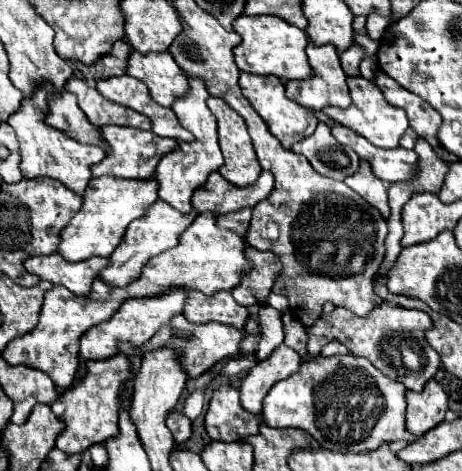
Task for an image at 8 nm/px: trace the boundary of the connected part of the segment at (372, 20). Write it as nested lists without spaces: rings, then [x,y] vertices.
[[[371,12],[371,14],[367,16],[365,30],[367,30],[367,34],[369,34],[373,40],[379,40],[389,22],[391,22],[391,20],[389,20],[387,16],[381,16],[381,14],[377,14],[377,12]]]

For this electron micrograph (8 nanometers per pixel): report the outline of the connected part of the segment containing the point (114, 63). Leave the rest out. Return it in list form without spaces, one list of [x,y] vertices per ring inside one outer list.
[[[117,40],[109,54],[101,56],[95,64],[85,66],[81,62],[75,62],[75,68],[87,78],[87,80],[99,80],[99,78],[111,78],[125,74],[127,68],[127,56],[131,54],[131,44],[127,40]]]

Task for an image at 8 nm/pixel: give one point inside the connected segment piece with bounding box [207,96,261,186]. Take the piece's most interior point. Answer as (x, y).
(241, 168)

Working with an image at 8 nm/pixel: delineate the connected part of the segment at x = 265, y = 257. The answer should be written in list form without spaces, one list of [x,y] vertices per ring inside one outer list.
[[[247,248],[247,256],[253,260],[253,268],[249,276],[243,276],[241,284],[231,290],[231,294],[241,306],[263,306],[283,266],[279,264],[279,256],[275,256],[273,252]]]

